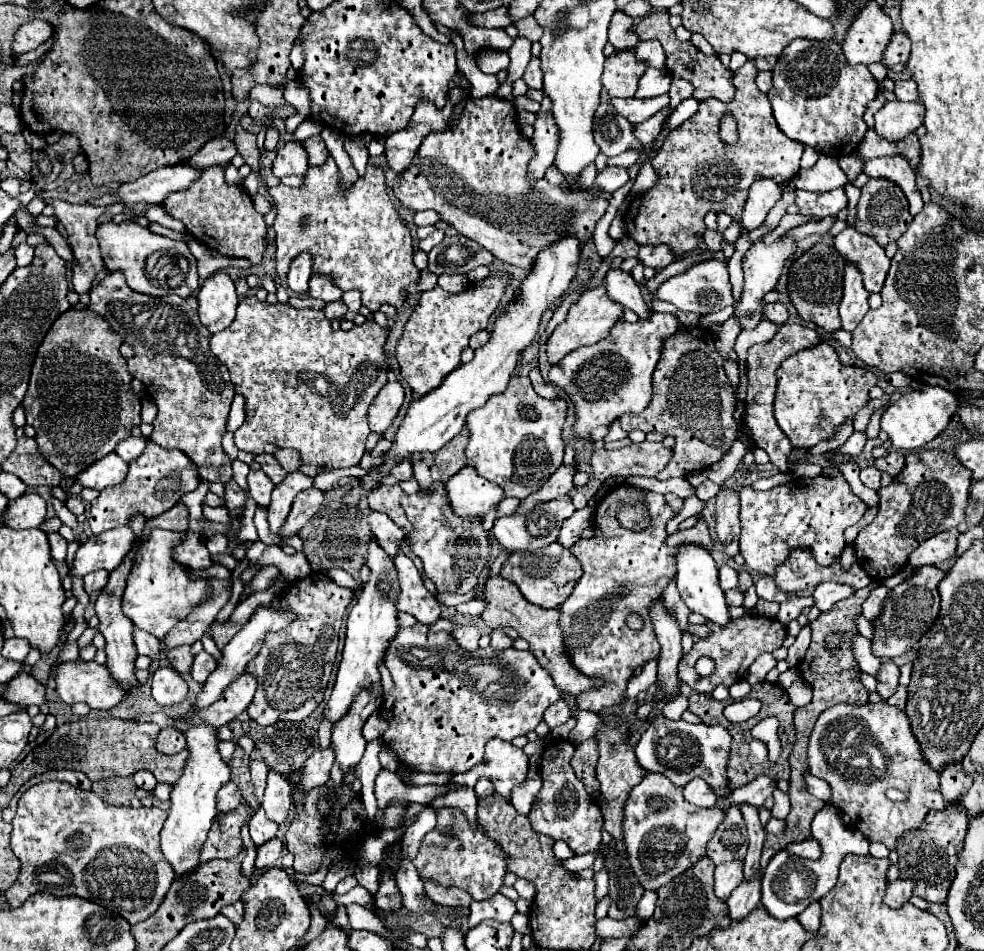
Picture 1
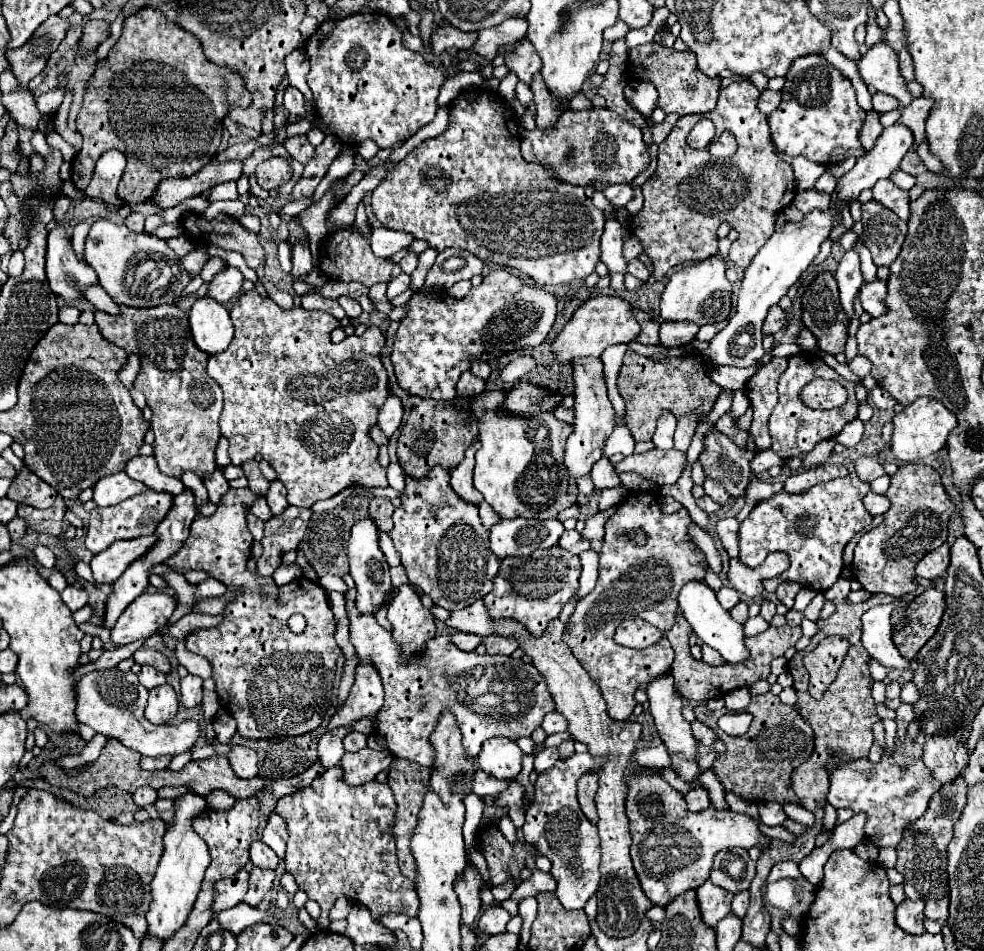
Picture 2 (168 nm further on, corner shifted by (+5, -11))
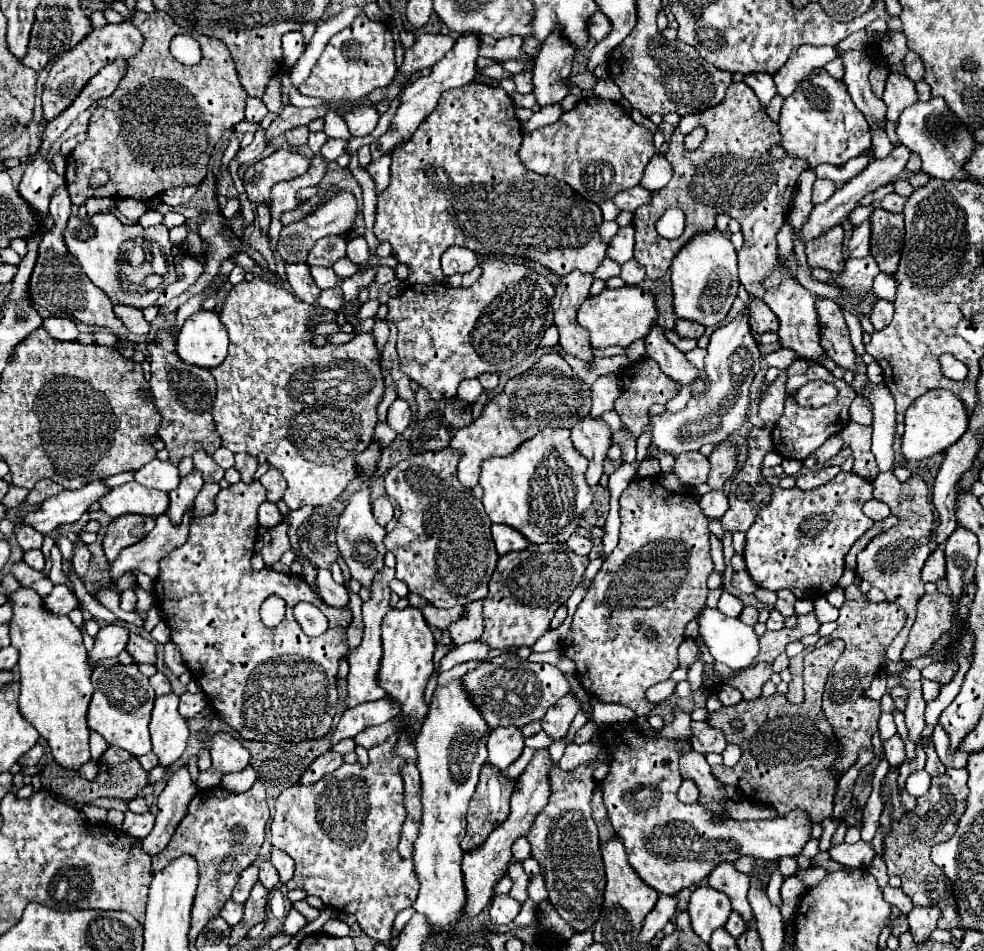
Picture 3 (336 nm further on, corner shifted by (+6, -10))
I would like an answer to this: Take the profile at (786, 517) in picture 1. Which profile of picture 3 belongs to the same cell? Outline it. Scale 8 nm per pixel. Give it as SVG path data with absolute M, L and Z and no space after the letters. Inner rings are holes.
M840 471L832 481L816 489L782 489L774 485L774 495L756 523L746 533L746 571L762 589L790 589L798 599L818 599L832 591L844 573L844 557L860 535L874 523L862 513L862 505L872 499L872 481Z

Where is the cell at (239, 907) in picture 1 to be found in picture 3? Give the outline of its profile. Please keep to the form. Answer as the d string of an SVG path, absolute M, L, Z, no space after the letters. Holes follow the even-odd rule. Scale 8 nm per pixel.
M232 899L226 901L226 905L220 911L220 917L224 917L224 921L228 921L230 925L236 925L242 919L242 915L244 915L244 905L234 903Z

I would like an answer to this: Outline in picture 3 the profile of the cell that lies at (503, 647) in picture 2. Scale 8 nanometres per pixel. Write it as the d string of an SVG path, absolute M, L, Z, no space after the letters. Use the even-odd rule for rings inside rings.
M558 543L532 545L524 551L502 555L484 599L484 633L480 641L492 649L506 649L512 645L532 647L550 629L556 609L564 605L580 585L586 567L588 557L580 557L568 545Z

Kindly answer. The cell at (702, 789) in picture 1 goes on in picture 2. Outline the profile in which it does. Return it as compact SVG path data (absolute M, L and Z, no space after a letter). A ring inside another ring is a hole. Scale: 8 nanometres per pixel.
M693 788L685 794L685 800L687 800L687 806L689 806L689 812L701 812L705 808L709 808L709 796L703 788Z

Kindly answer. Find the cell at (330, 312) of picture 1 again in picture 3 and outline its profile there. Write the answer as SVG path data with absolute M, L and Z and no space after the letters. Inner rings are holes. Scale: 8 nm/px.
M286 263L286 277L294 291L294 295L300 301L314 303L320 295L320 289L316 287L314 279L310 277L310 267L306 263Z

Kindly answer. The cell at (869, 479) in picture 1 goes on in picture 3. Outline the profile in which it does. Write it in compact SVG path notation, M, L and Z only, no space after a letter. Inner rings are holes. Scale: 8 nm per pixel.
M870 499L868 503L864 503L862 511L864 511L864 515L868 515L872 521L882 521L882 519L886 519L886 517L890 515L890 509L888 509L884 503L876 501L876 499Z

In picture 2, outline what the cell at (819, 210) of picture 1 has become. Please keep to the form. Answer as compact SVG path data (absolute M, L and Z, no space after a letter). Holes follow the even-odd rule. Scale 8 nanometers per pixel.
M807 190L807 192L799 192L793 200L793 204L803 212L803 214L809 214L813 210L821 210L821 212L827 212L829 210L829 204L831 204L831 196L825 196L821 192L813 192L813 190Z

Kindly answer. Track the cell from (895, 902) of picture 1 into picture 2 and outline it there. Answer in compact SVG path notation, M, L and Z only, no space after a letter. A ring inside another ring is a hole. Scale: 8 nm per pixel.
M903 900L897 904L895 910L895 922L899 928L903 928L909 934L921 934L923 928L923 900Z

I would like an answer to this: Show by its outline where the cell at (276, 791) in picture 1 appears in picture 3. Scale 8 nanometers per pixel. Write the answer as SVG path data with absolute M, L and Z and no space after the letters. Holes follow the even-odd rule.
M272 851L272 859L270 861L276 867L276 871L280 875L280 881L288 883L292 879L292 875L294 875L294 863L292 863L292 859L288 855L284 855L282 851Z

